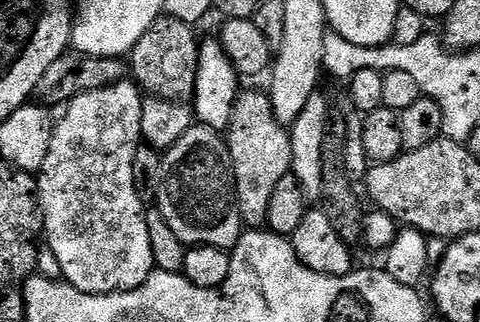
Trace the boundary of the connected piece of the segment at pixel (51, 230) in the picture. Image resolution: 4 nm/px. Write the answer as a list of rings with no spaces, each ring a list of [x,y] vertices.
[[[133,80],[118,81],[115,85],[108,85],[98,91],[88,91],[76,99],[70,101],[68,116],[54,126],[54,138],[52,147],[48,147],[48,159],[44,159],[42,172],[37,174],[38,204],[42,207],[42,224],[44,226],[44,241],[50,250],[56,255],[56,263],[60,263],[62,272],[61,280],[67,281],[72,287],[76,287],[85,293],[123,293],[132,291],[143,285],[155,272],[152,259],[152,242],[148,239],[148,223],[146,222],[146,209],[136,191],[136,183],[132,179],[132,159],[135,158],[138,146],[143,144],[140,131],[140,107],[144,100],[144,94]]]

